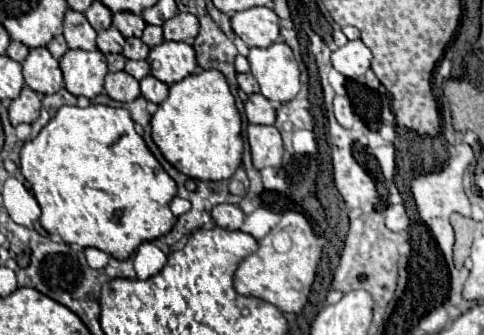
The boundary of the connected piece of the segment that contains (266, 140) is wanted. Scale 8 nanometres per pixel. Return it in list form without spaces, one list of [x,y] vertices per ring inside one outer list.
[[[249,125],[247,137],[249,137],[251,155],[253,155],[253,165],[257,169],[265,169],[265,167],[279,169],[281,167],[283,141],[281,141],[281,133],[275,127]]]

